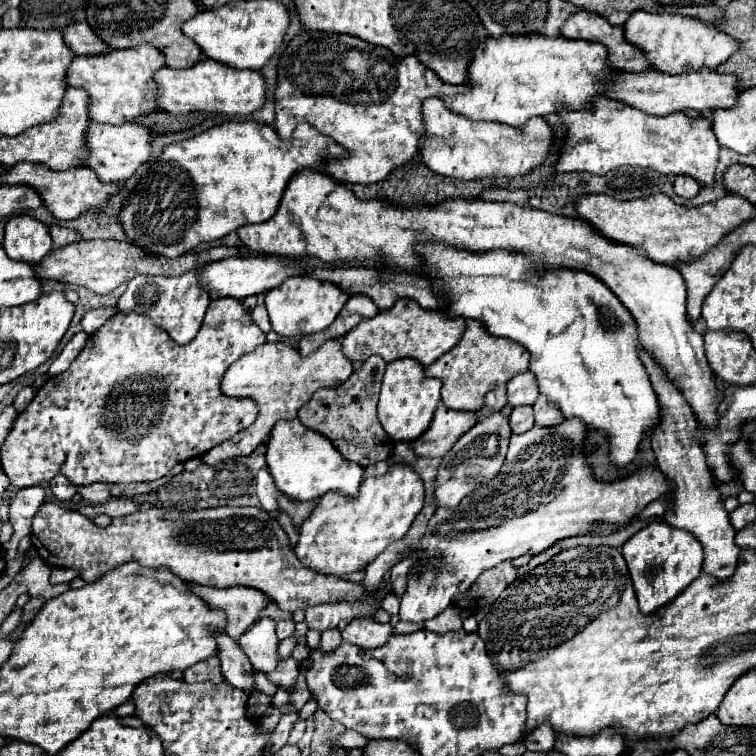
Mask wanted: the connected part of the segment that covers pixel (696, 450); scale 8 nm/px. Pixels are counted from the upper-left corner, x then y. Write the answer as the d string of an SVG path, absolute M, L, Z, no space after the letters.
M644 347L638 349L638 355L650 375L650 383L652 383L652 389L654 389L654 393L658 397L658 405L660 405L660 419L658 419L658 425L652 429L652 449L656 453L660 471L668 479L672 479L676 485L672 499L670 499L674 509L666 513L666 521L672 527L690 531L702 543L702 547L704 547L702 571L708 575L716 575L716 579L724 581L724 579L732 577L732 571L736 571L740 547L736 547L736 543L734 543L736 529L732 527L732 523L728 519L728 513L724 509L718 487L712 479L712 473L708 471L702 447L700 447L700 443L696 443L698 421L694 417L692 407L684 399L682 391L666 377L666 371L658 365L658 361Z

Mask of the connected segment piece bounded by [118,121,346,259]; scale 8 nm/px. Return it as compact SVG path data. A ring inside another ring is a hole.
M228 121L216 125L196 137L166 145L160 157L148 169L148 175L140 179L134 189L134 195L126 201L126 205L118 213L118 221L146 255L156 257L180 257L182 253L194 249L202 241L216 241L224 235L236 231L248 223L264 223L268 221L282 199L282 193L298 167L320 167L322 157L344 157L346 151L336 145L332 139L322 135L308 123L299 124L294 130L291 147L284 151L284 141L276 135L270 125L258 121Z

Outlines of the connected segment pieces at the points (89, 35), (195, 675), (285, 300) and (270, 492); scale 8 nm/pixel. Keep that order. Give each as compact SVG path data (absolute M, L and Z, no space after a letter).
M86 21L66 25L62 29L62 35L64 43L74 51L74 55L98 55L108 51L108 45L96 39L96 33L88 27Z
M212 657L212 659L206 659L206 661L192 665L190 669L184 671L184 679L188 683L202 683L202 681L210 681L214 685L224 683L224 677L220 673L220 659Z
M310 275L290 277L280 287L266 293L266 309L270 315L272 329L284 337L302 337L306 333L322 331L336 319L346 301L348 293L342 291L338 285L314 279Z
M262 469L256 477L256 493L258 493L258 499L260 499L260 505L264 511L278 511L278 501L276 501L276 485L274 485L274 479L272 475Z

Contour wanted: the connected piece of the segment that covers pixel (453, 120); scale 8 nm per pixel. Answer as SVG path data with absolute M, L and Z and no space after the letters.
M438 97L426 99L422 103L422 113L424 135L420 139L418 155L426 167L444 177L476 179L488 175L524 175L546 159L552 145L552 129L542 117L532 117L520 127L508 127L492 121L472 121L444 107Z

